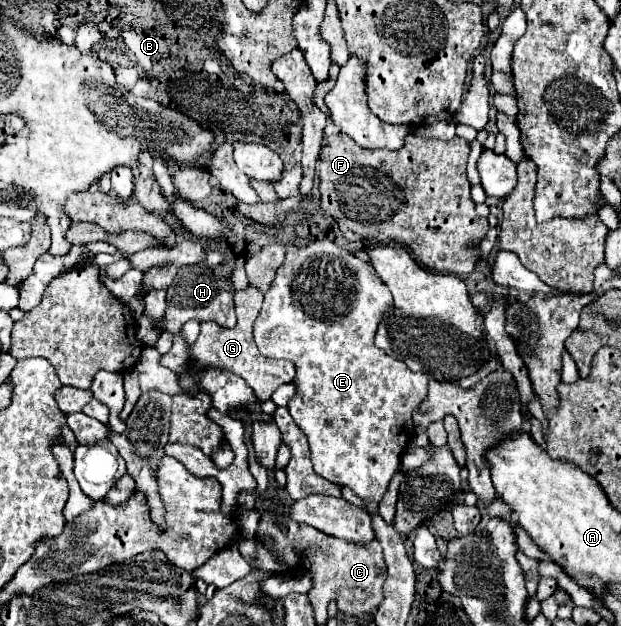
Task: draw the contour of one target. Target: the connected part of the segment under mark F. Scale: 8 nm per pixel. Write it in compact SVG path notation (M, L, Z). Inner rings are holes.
M414 134L406 136L400 150L366 150L346 136L330 136L320 152L320 204L338 222L346 240L374 242L406 248L424 268L442 274L470 274L476 266L474 256L466 252L468 242L478 242L490 230L488 218L480 218L470 198L466 162L470 144L462 138L426 140Z

